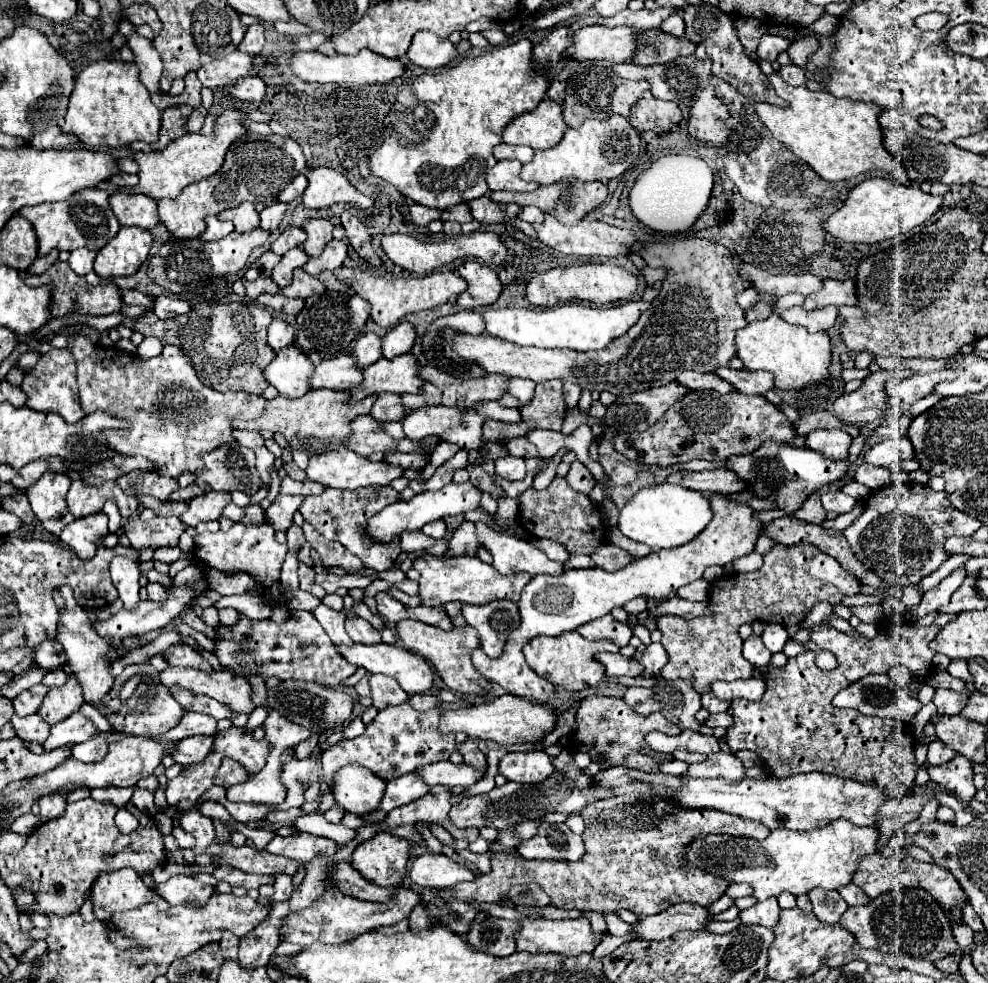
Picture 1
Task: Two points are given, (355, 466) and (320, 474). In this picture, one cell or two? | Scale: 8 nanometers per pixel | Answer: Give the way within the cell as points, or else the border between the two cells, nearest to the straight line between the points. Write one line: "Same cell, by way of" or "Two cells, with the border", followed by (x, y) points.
Same cell, by way of (338, 467)

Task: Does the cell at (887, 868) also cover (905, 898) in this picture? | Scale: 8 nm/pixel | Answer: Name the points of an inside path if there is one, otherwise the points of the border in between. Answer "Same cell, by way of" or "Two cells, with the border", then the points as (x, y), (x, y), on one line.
Two cells, with the border (870, 898), (875, 898), (883, 893), (900, 888), (925, 889), (933, 897), (936, 897), (936, 900), (944, 907), (944, 910), (949, 911), (952, 921)

